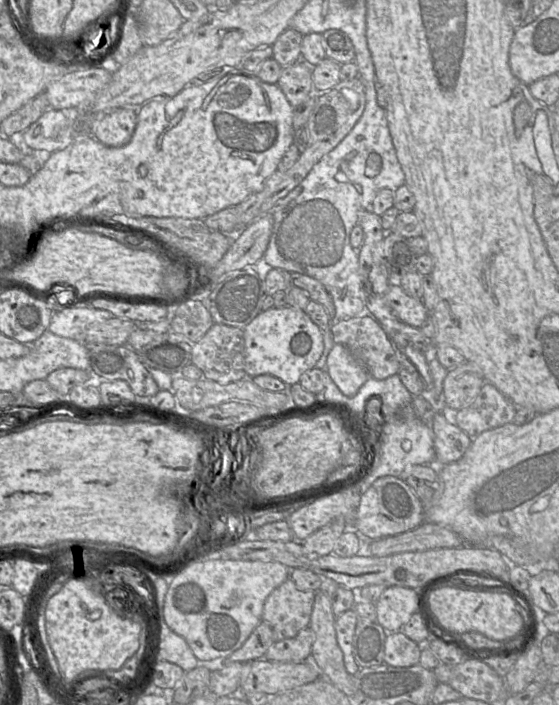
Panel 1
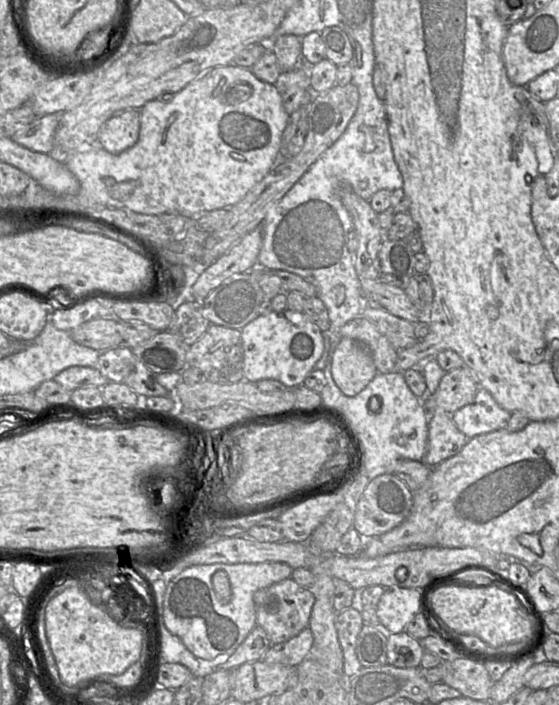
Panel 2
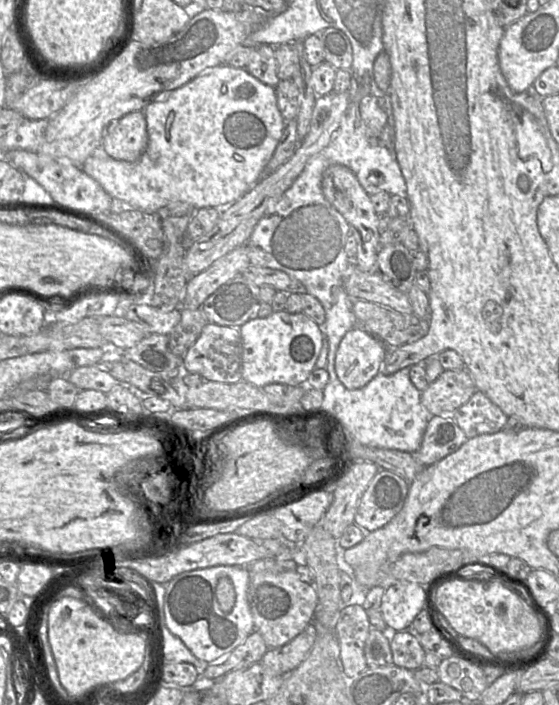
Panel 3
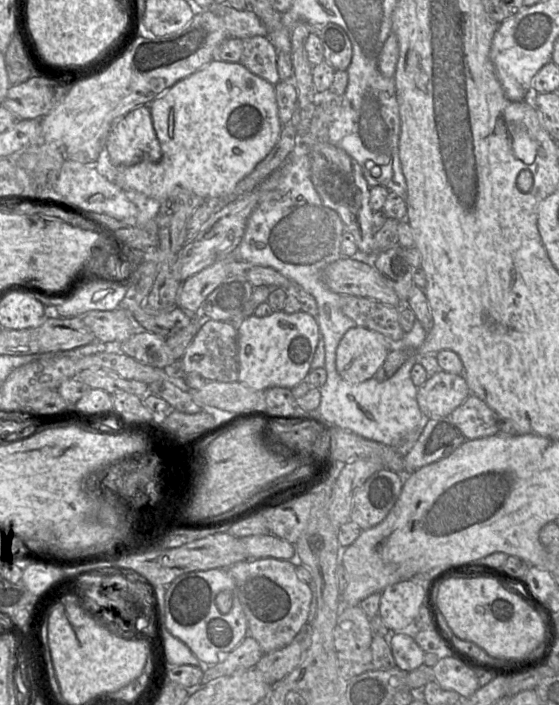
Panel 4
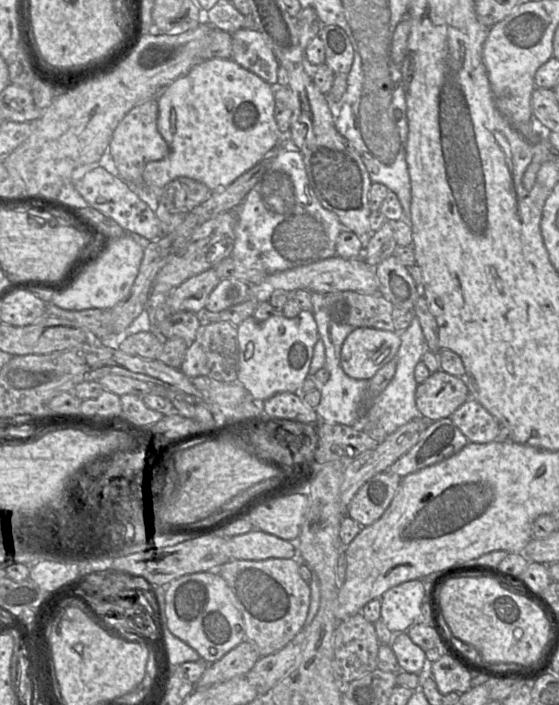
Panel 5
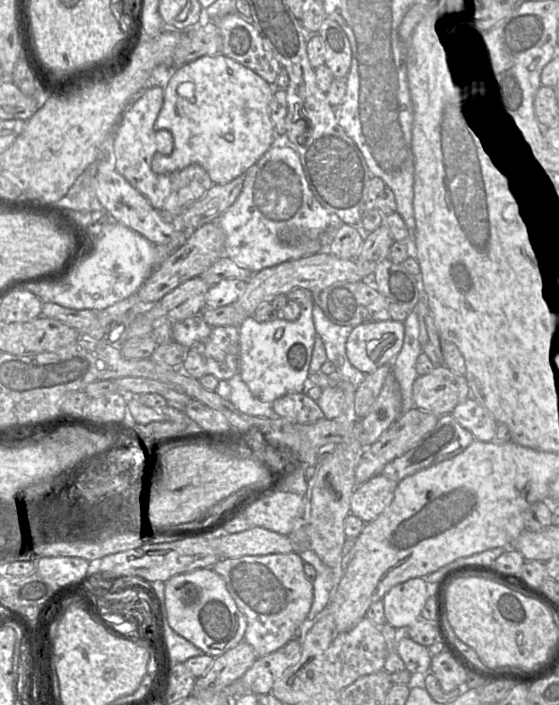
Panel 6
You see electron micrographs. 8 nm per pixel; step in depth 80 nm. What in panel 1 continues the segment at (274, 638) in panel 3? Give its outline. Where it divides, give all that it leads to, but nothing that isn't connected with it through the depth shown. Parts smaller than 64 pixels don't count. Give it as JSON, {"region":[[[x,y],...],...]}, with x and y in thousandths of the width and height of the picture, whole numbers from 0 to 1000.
{"region":[[[519,820],[483,841],[469,879],[487,891],[492,909],[526,904],[553,888],[564,841],[535,837]]]}

